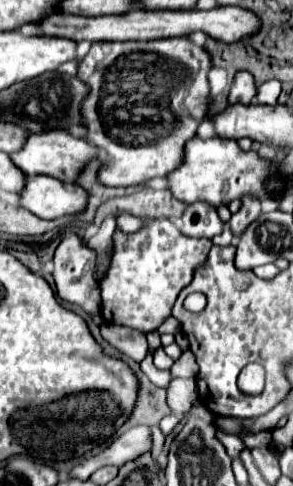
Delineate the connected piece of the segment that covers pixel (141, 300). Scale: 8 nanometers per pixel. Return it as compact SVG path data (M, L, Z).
M143 218L143 224L137 232L125 234L115 230L113 234L113 252L109 258L107 274L99 280L101 288L101 314L109 324L129 326L141 330L143 334L153 332L161 326L161 322L171 314L171 306L179 292L193 280L193 270L205 262L211 248L211 240L207 238L189 238L183 236L177 226L167 218Z

